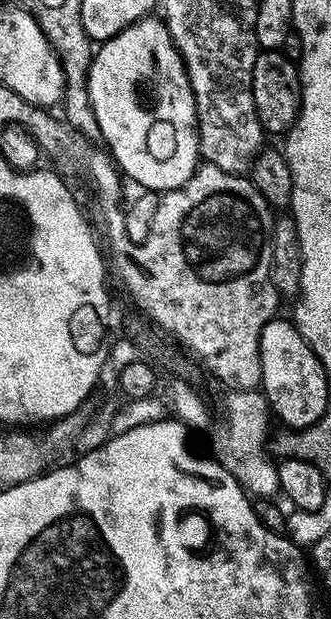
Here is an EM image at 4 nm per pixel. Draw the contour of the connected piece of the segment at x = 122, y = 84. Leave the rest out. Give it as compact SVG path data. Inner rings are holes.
M160 17L140 18L139 21L128 26L123 32L119 32L111 40L102 42L96 47L93 63L89 69L89 95L91 96L91 104L95 108L95 120L99 120L101 138L104 145L107 147L108 153L111 155L118 171L128 181L130 178L131 181L138 182L138 187L164 192L179 188L195 173L199 165L199 155L201 153L195 96L192 92L191 80L188 79L188 69L185 67L183 59L181 59L181 54L172 40L167 26Z

